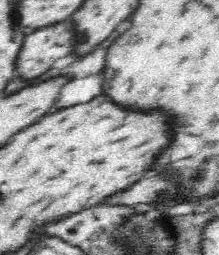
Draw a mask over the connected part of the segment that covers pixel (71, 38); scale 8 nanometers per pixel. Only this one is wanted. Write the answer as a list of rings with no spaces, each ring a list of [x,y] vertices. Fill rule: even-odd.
[[[73,17],[53,25],[39,27],[24,39],[21,54],[18,55],[16,73],[23,78],[33,78],[52,68],[60,58],[74,54],[77,44],[84,39],[84,33],[77,28]]]

